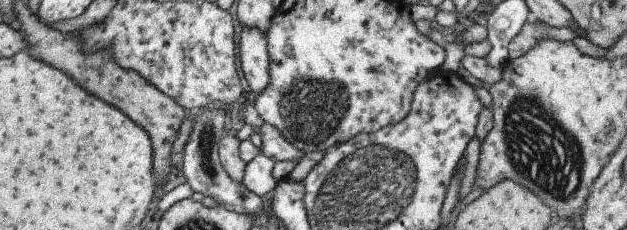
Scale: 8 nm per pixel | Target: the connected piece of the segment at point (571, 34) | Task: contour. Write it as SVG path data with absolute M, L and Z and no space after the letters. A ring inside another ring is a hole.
M530 18L522 27L522 30L509 42L508 52L510 60L522 56L527 50L530 50L534 44L541 40L558 40L558 41L572 41L578 37L577 31L574 31L569 26L548 26L546 23Z

